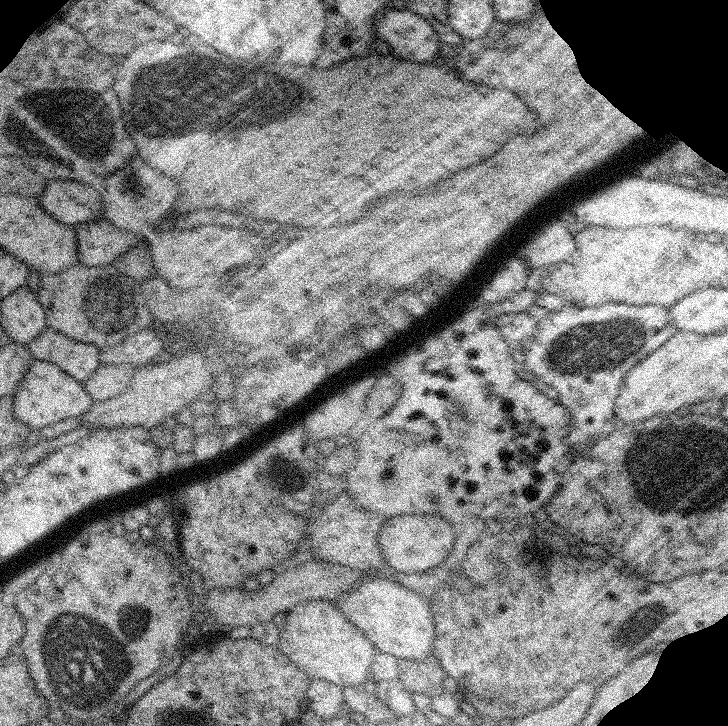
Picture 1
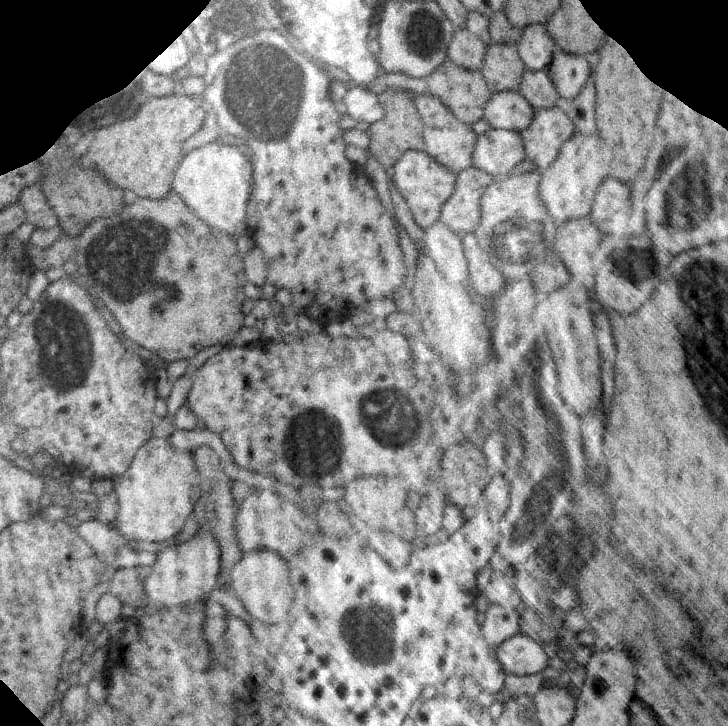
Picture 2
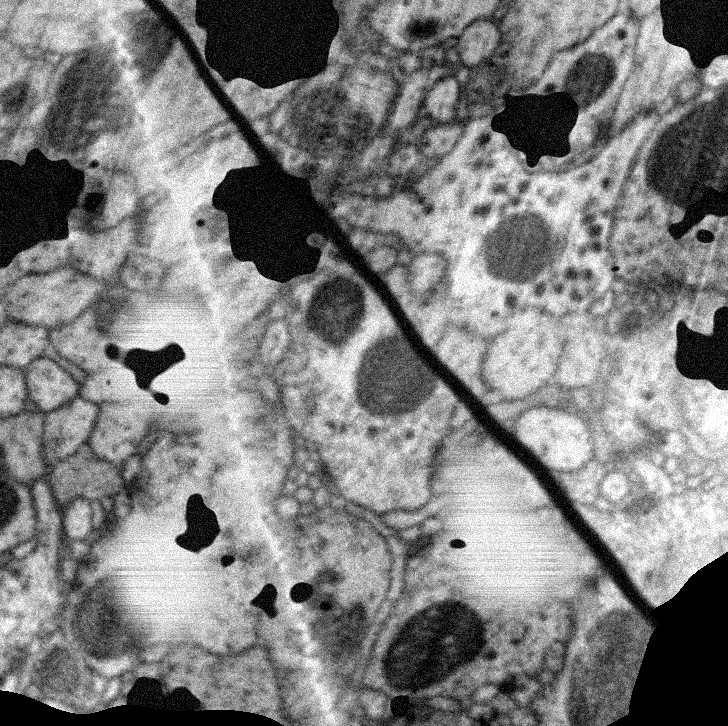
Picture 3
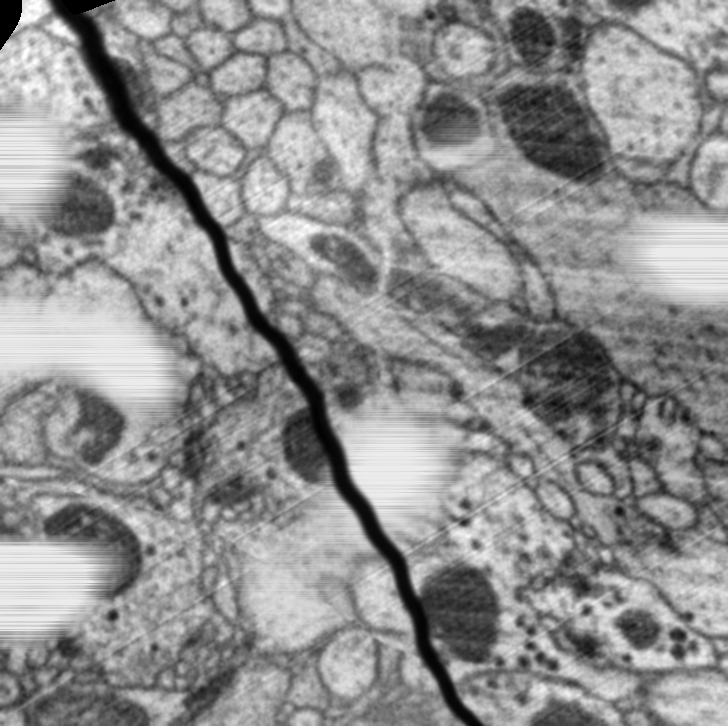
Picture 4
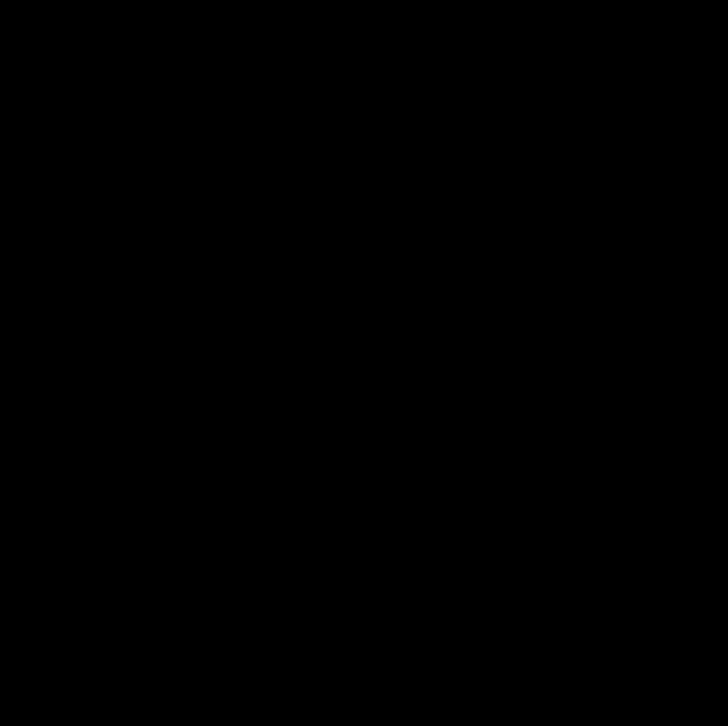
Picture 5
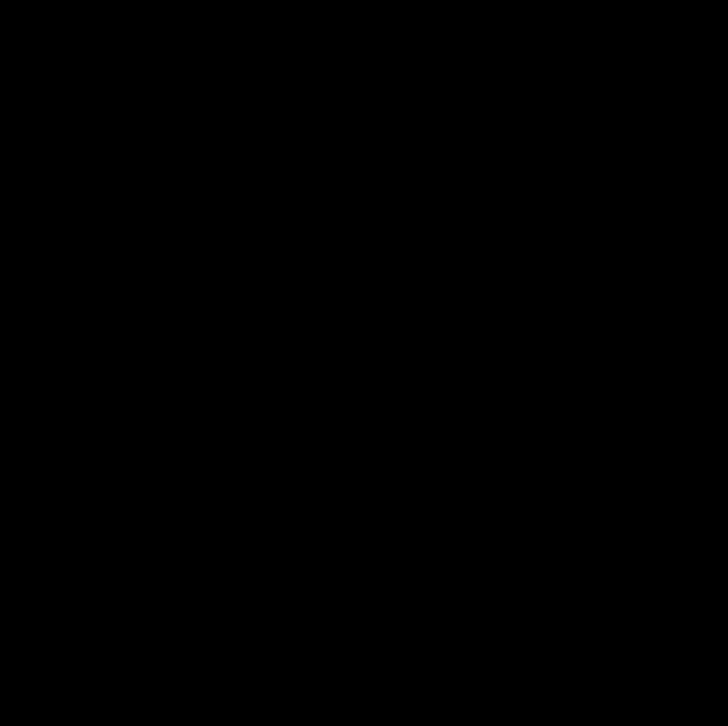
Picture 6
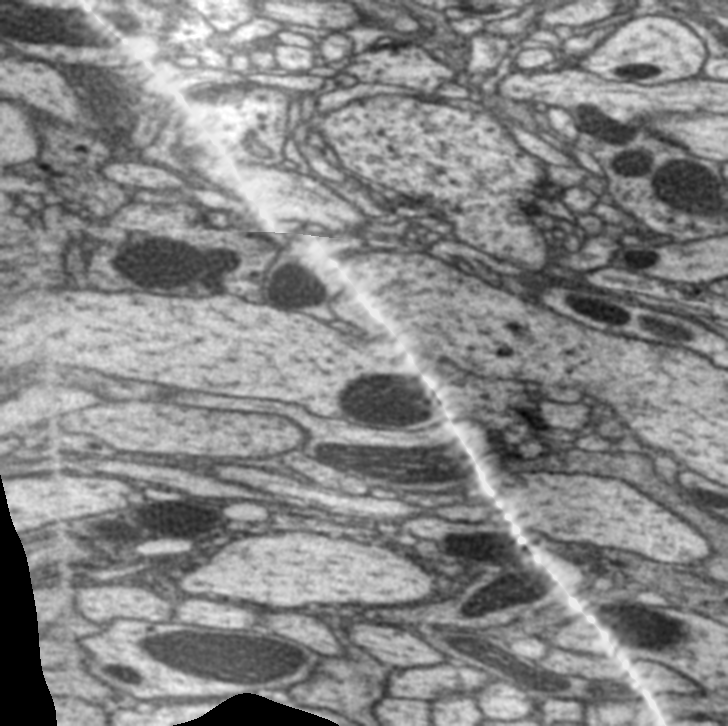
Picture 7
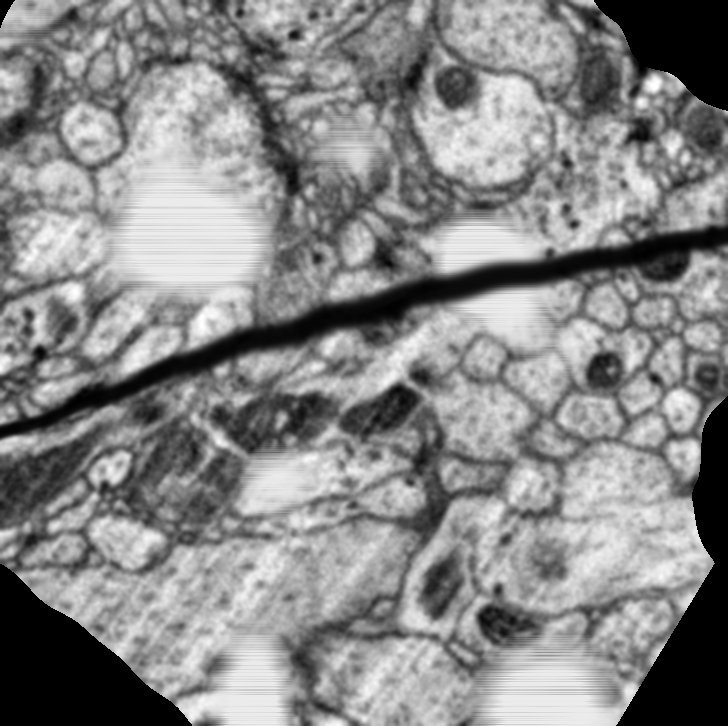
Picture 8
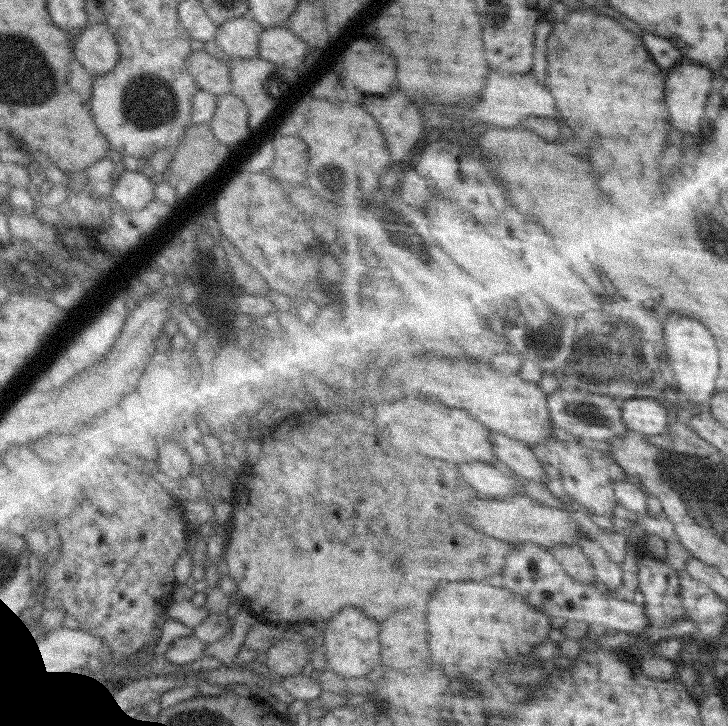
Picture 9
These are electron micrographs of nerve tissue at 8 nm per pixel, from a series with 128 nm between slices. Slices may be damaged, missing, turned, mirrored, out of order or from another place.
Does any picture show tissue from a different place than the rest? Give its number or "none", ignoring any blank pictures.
7

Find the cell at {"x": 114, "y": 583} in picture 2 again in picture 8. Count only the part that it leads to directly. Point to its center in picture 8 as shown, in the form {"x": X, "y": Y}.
{"x": 101, "y": 73}

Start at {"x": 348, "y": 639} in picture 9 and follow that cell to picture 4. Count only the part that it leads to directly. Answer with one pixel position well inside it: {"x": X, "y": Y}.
{"x": 348, "y": 665}

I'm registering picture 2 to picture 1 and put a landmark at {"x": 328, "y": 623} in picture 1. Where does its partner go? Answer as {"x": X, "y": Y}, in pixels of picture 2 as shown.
{"x": 171, "y": 492}

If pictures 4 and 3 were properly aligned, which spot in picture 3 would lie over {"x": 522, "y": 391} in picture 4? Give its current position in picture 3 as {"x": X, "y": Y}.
{"x": 336, "y": 155}

